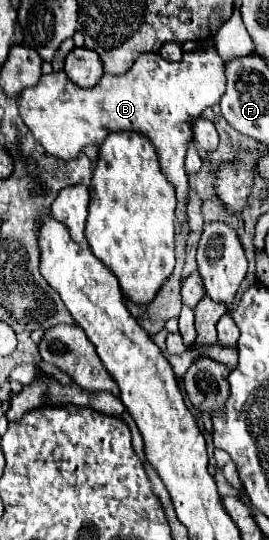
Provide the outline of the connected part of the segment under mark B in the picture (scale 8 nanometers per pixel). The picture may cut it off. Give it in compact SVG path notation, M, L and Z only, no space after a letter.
M207 48L207 50L197 50L197 52L185 52L181 62L167 62L161 58L161 54L139 56L129 72L125 72L121 76L103 74L101 82L97 82L95 88L79 88L77 84L73 84L69 80L65 70L43 74L37 86L25 88L21 92L19 112L21 112L23 122L29 126L33 136L43 144L43 148L61 160L75 158L83 150L83 146L87 146L91 142L101 144L109 132L135 130L135 132L149 136L157 148L163 172L167 174L167 178L173 182L173 186L177 190L177 200L179 200L177 228L179 228L181 222L187 220L185 198L189 194L189 180L185 174L185 154L187 154L187 144L193 138L191 124L197 116L201 116L201 112L207 106L217 104L223 94L225 94L225 64L213 48Z

